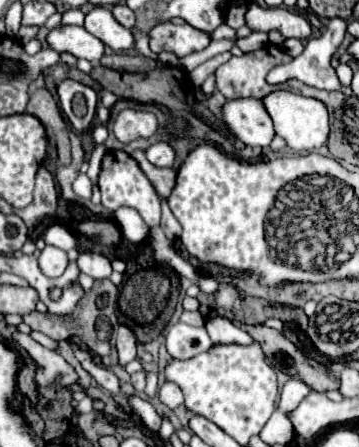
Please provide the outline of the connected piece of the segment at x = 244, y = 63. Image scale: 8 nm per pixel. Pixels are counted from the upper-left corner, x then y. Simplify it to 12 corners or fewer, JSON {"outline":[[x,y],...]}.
{"outline":[[271,43],[231,57],[215,71],[227,99],[263,99],[265,81],[291,57]]}

